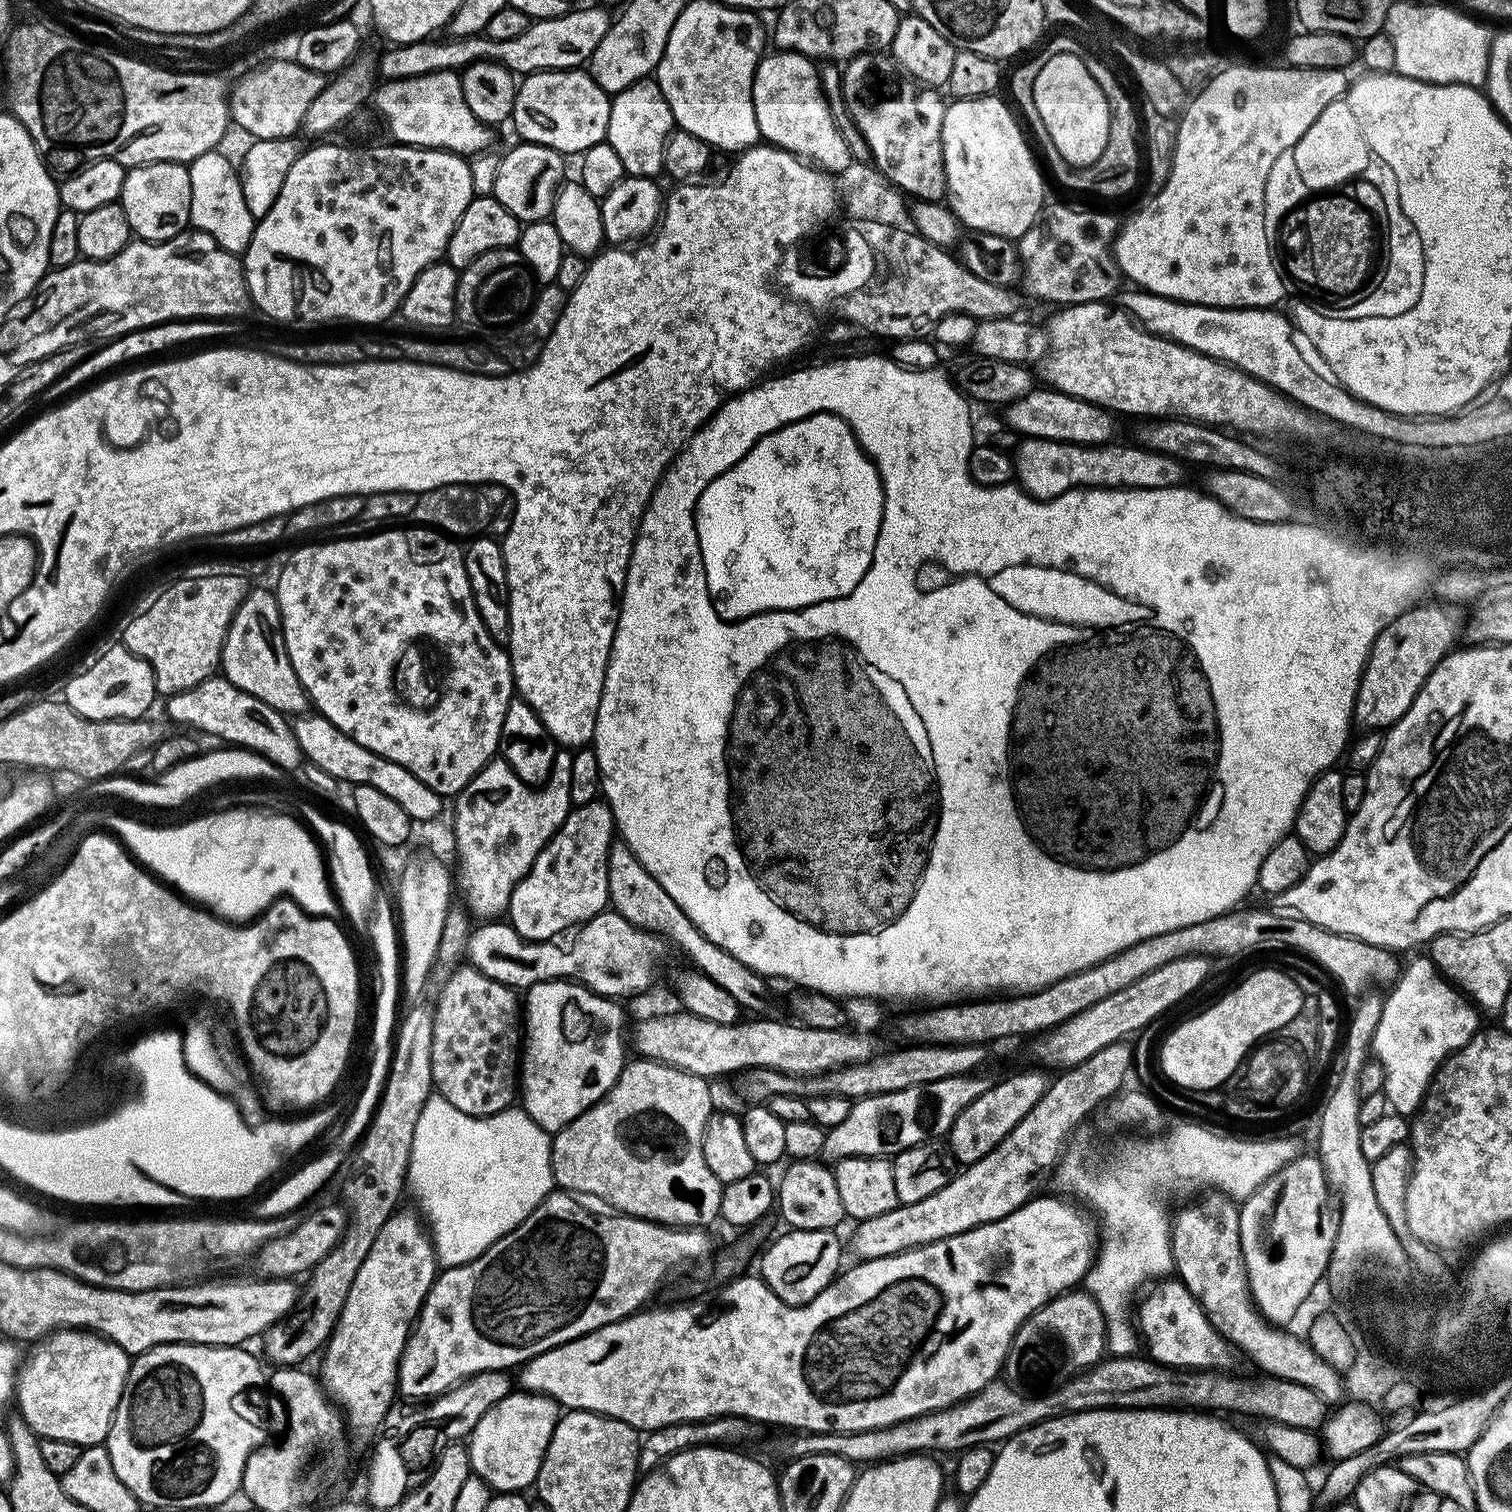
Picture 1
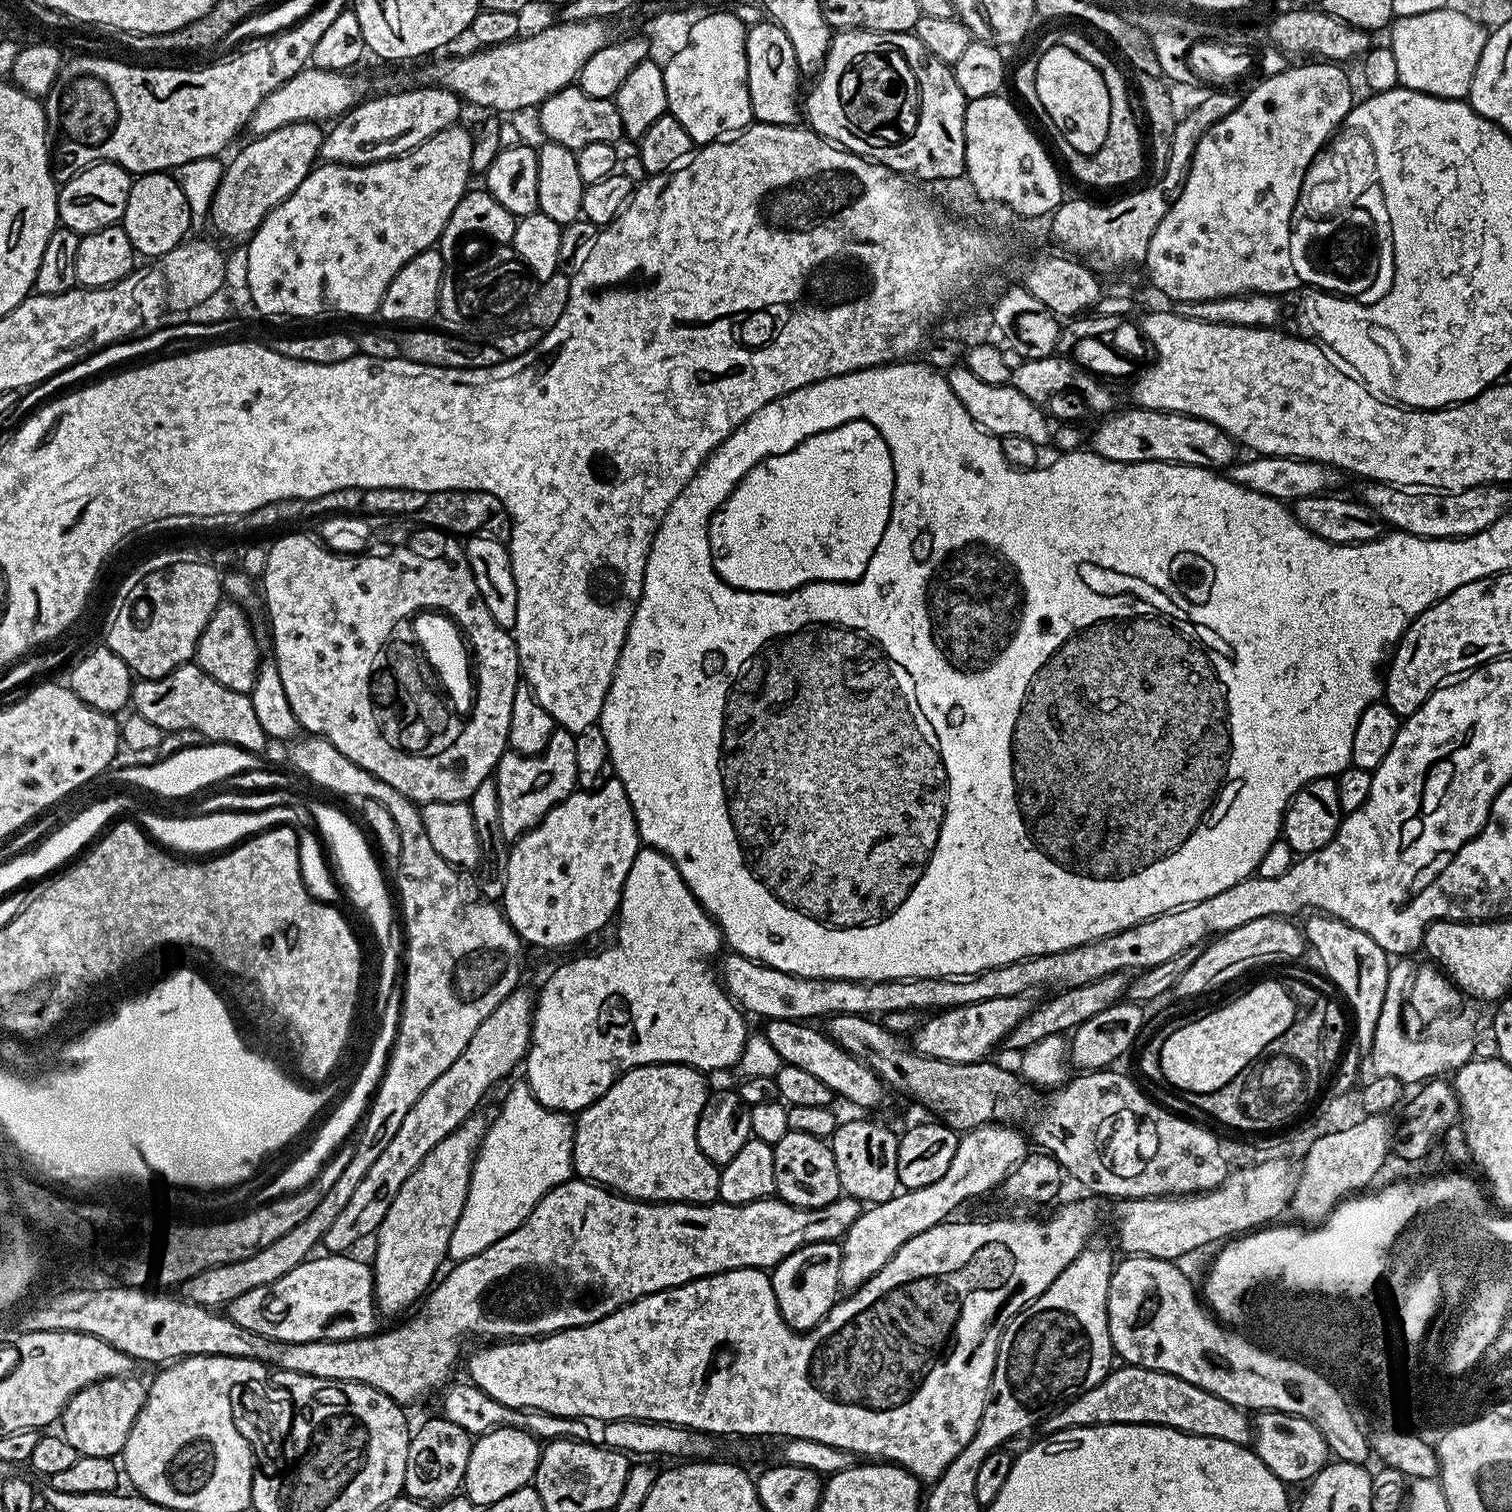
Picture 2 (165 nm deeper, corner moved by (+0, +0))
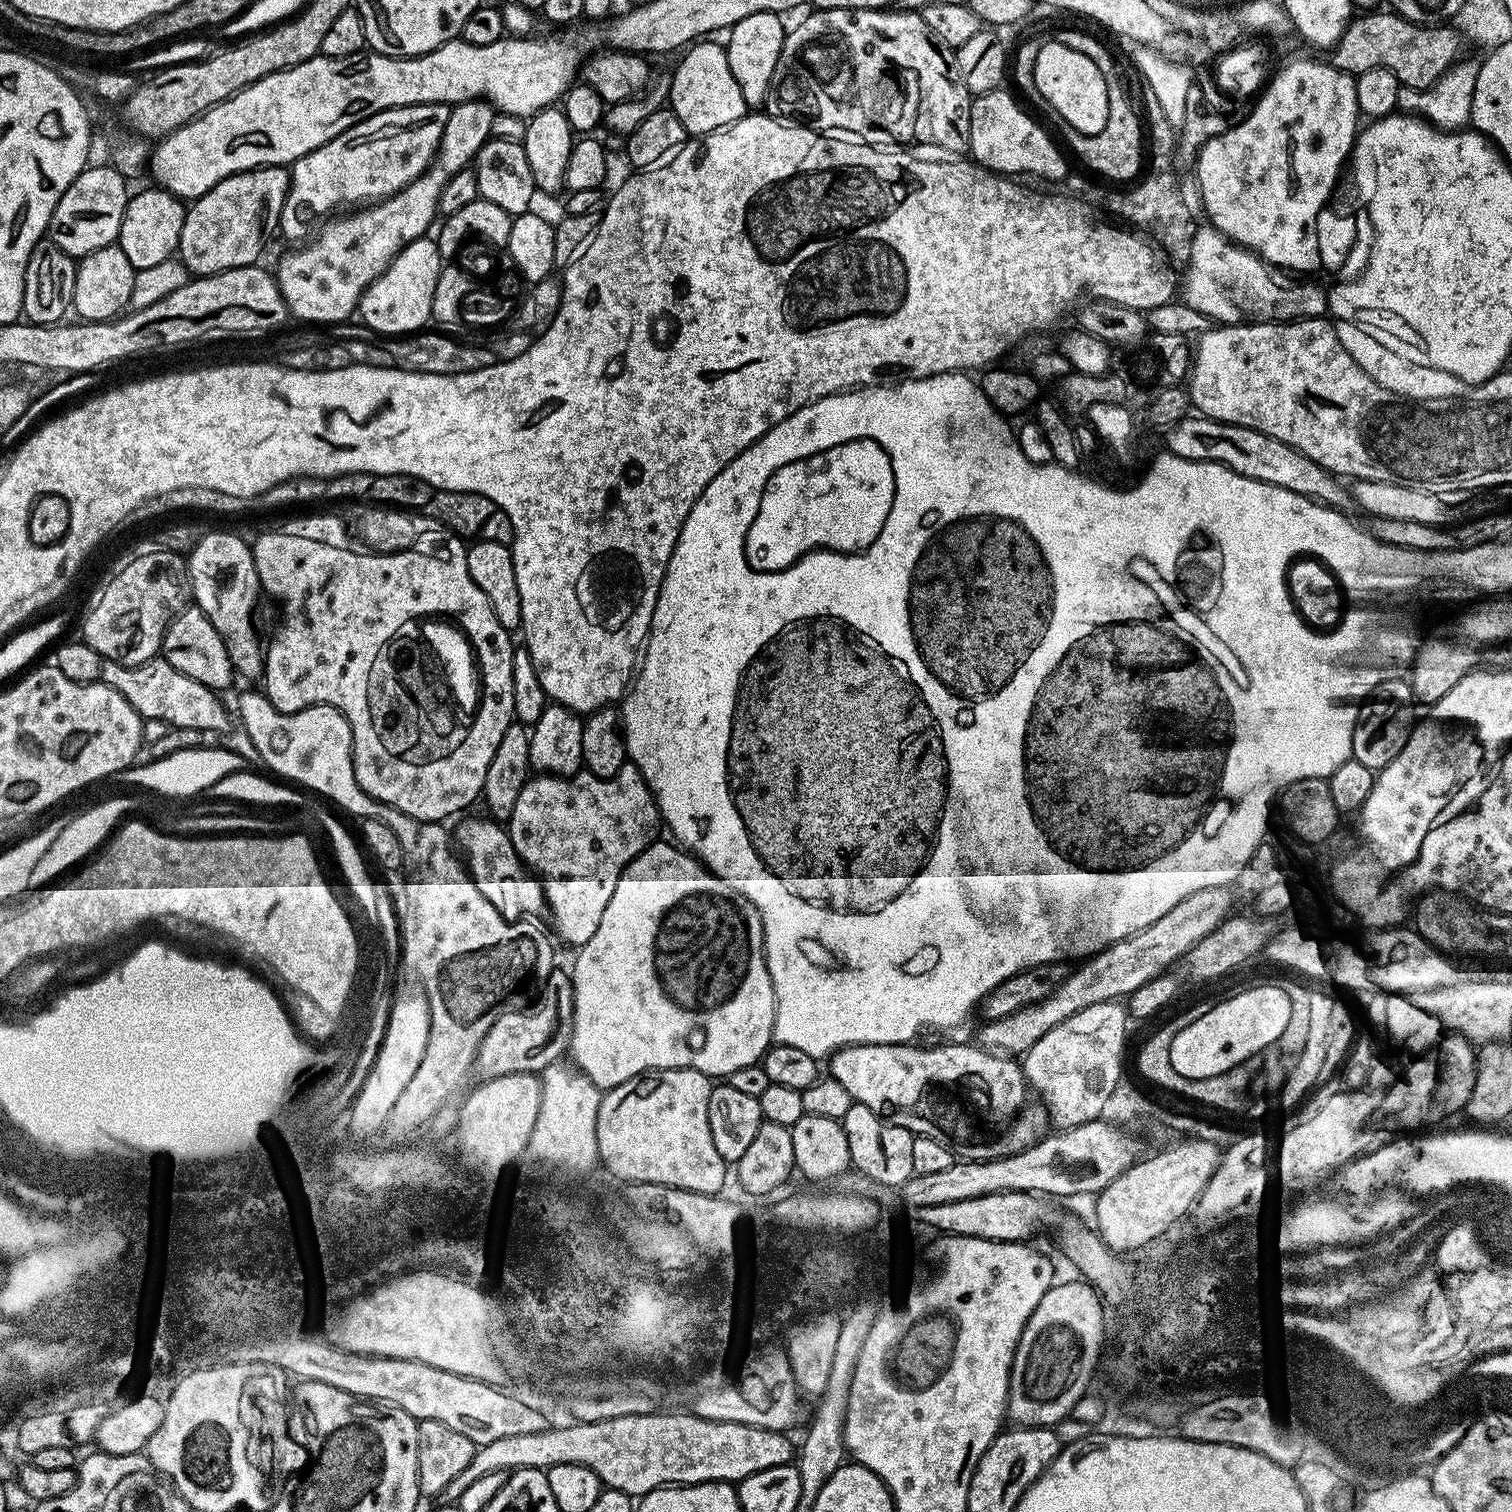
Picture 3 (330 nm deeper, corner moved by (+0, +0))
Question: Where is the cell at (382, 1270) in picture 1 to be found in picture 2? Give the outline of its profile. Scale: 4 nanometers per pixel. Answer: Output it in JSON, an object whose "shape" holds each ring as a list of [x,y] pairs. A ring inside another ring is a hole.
{"shape":[[[476,1114],[469,1116],[422,1158],[414,1174],[402,1182],[402,1190],[398,1190],[394,1202],[390,1202],[382,1226],[374,1233],[376,1260],[371,1261],[372,1290],[377,1309],[383,1315],[384,1312],[392,1316],[395,1312],[406,1311],[429,1291],[441,1271],[440,1263],[448,1256],[454,1226],[458,1226],[458,1218],[466,1206],[472,1162],[486,1131],[485,1121],[478,1117]]]}

